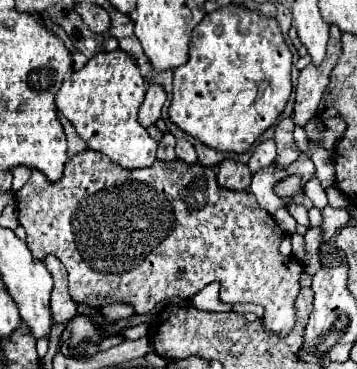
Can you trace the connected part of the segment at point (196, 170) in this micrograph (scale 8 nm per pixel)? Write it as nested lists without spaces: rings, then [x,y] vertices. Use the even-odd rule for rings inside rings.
[[[84,149],[84,153],[76,153],[68,159],[66,169],[62,179],[58,179],[56,183],[50,183],[44,173],[40,173],[40,169],[32,169],[32,175],[28,179],[28,183],[16,193],[16,203],[18,205],[18,221],[20,225],[26,229],[26,245],[32,251],[34,257],[44,259],[46,255],[56,255],[68,269],[68,289],[70,289],[70,297],[78,303],[88,303],[92,307],[104,307],[112,301],[126,301],[130,305],[134,305],[136,313],[150,313],[158,303],[162,303],[164,299],[190,299],[194,293],[198,293],[202,287],[206,287],[212,281],[220,283],[220,301],[222,303],[258,303],[264,307],[264,329],[272,335],[278,337],[288,337],[288,333],[294,329],[296,325],[296,307],[294,301],[298,297],[300,291],[300,283],[298,277],[302,273],[302,265],[300,261],[296,261],[292,257],[286,257],[278,251],[278,245],[284,237],[284,231],[276,225],[276,221],[272,219],[272,215],[268,215],[266,211],[262,211],[256,203],[256,199],[252,197],[252,193],[236,193],[236,191],[228,191],[222,189],[216,181],[216,171],[212,167],[204,167],[200,163],[194,163],[192,167],[180,159],[174,161],[156,161],[152,167],[146,169],[122,169],[116,163],[112,163],[106,155],[102,155],[100,151],[94,149]],[[184,269],[184,277],[178,279],[176,271]]]

